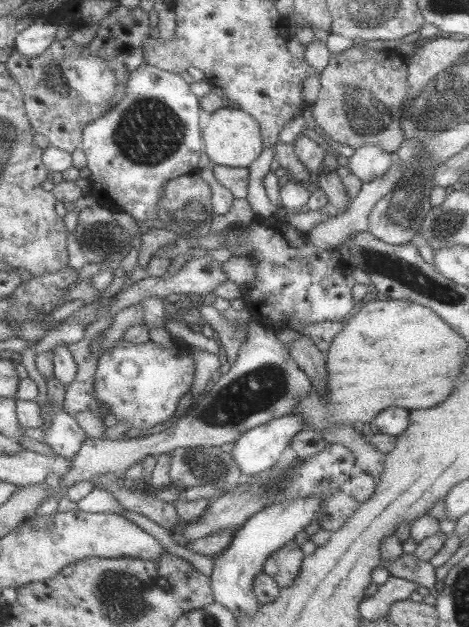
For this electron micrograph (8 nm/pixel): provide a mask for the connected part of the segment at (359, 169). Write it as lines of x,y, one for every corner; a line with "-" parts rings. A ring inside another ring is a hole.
367,143
353,149
346,167
349,173
359,177
362,182
368,182
385,175
393,163
392,154
373,143

